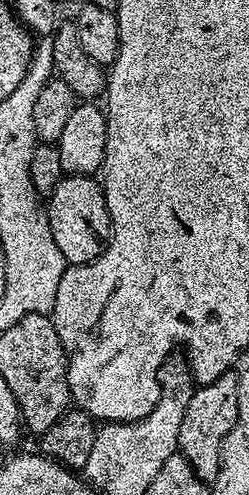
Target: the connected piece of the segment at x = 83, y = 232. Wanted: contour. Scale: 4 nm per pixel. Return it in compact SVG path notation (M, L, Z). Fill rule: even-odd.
M65 174L48 194L47 209L51 236L55 236L55 245L59 252L63 252L68 265L85 266L88 262L94 262L105 251L105 245L111 240L113 225L107 212L105 187L96 177Z

